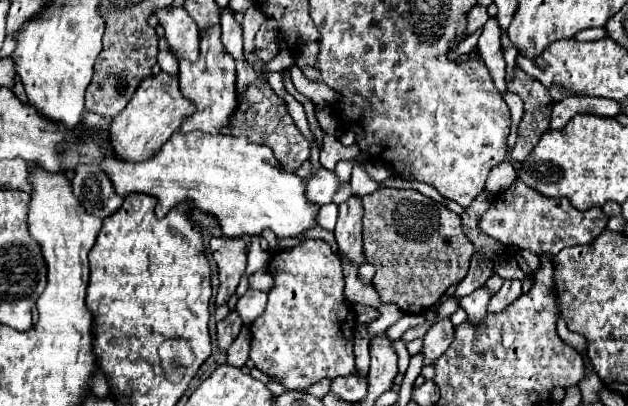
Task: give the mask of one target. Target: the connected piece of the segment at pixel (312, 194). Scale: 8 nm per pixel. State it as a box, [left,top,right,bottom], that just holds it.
[307,168,339,206]

